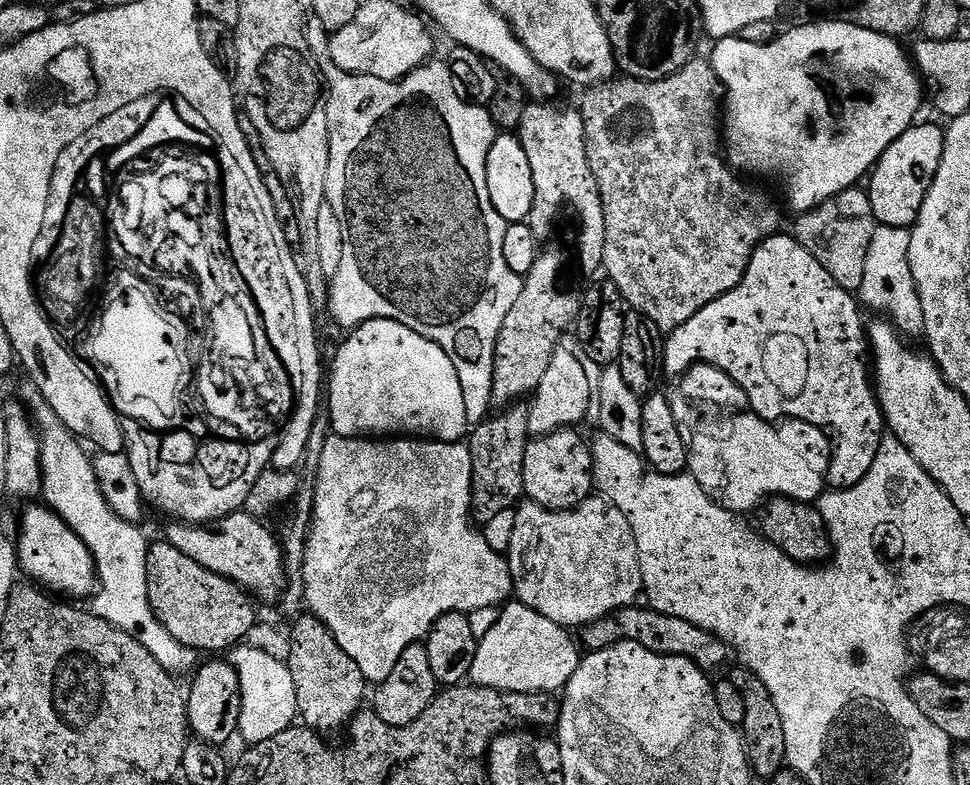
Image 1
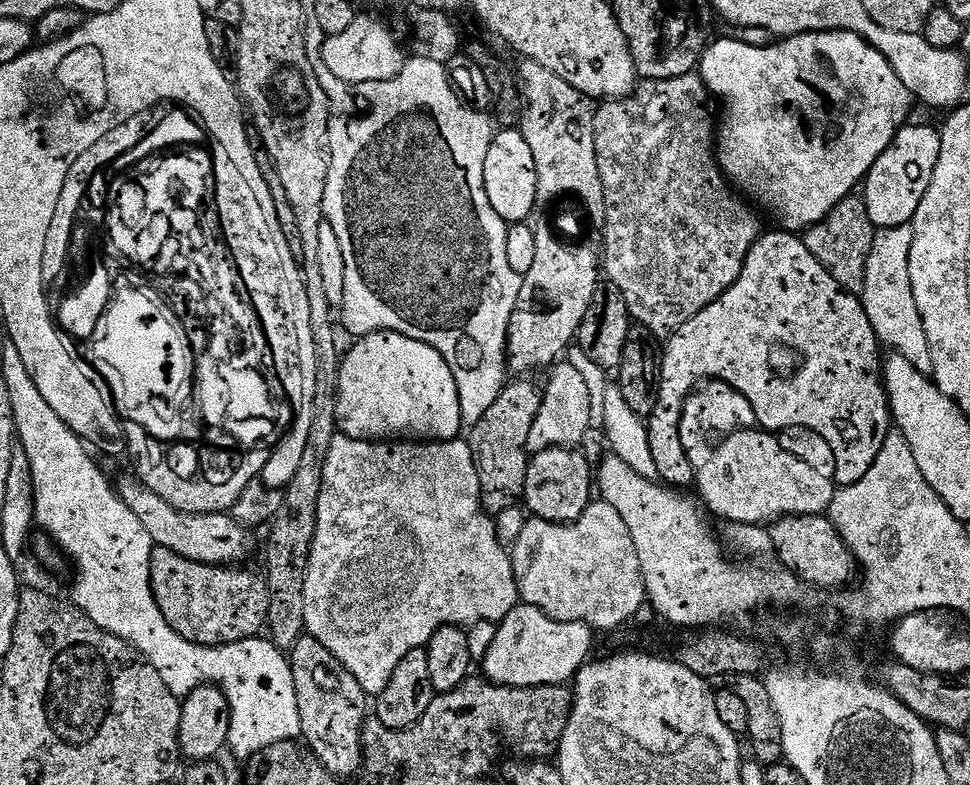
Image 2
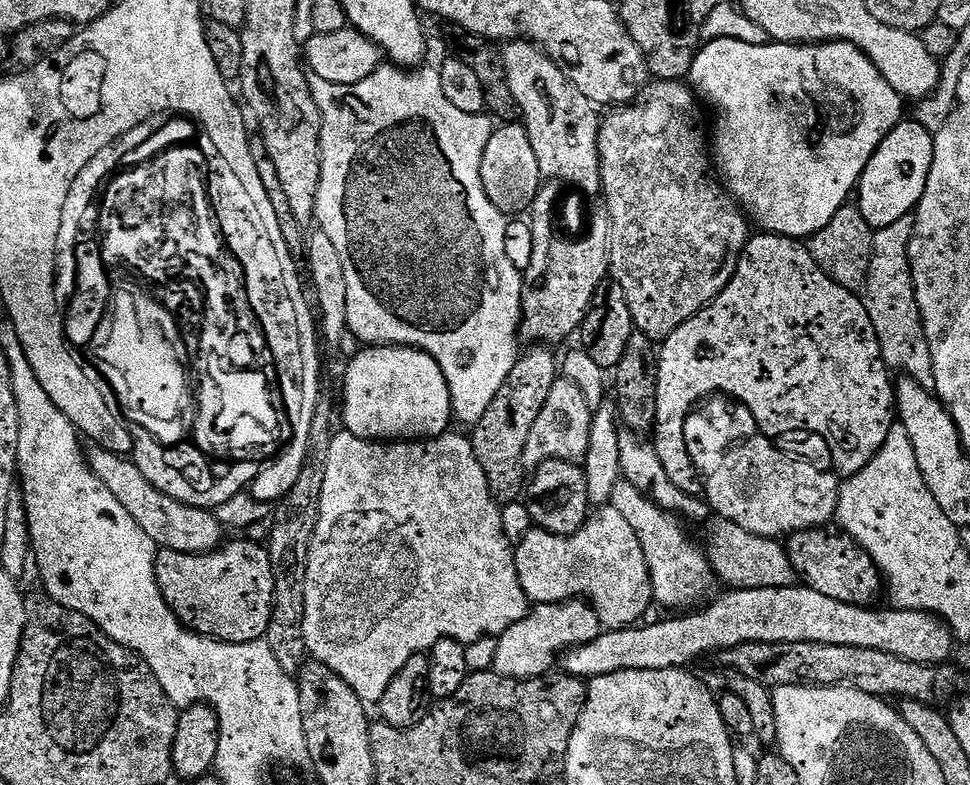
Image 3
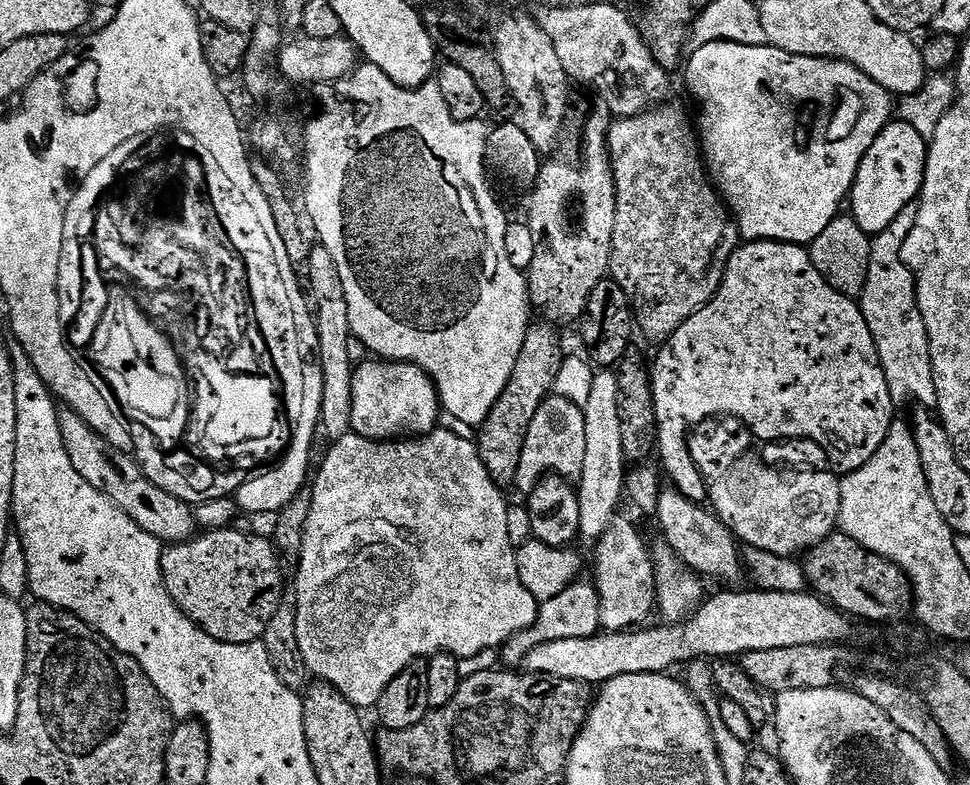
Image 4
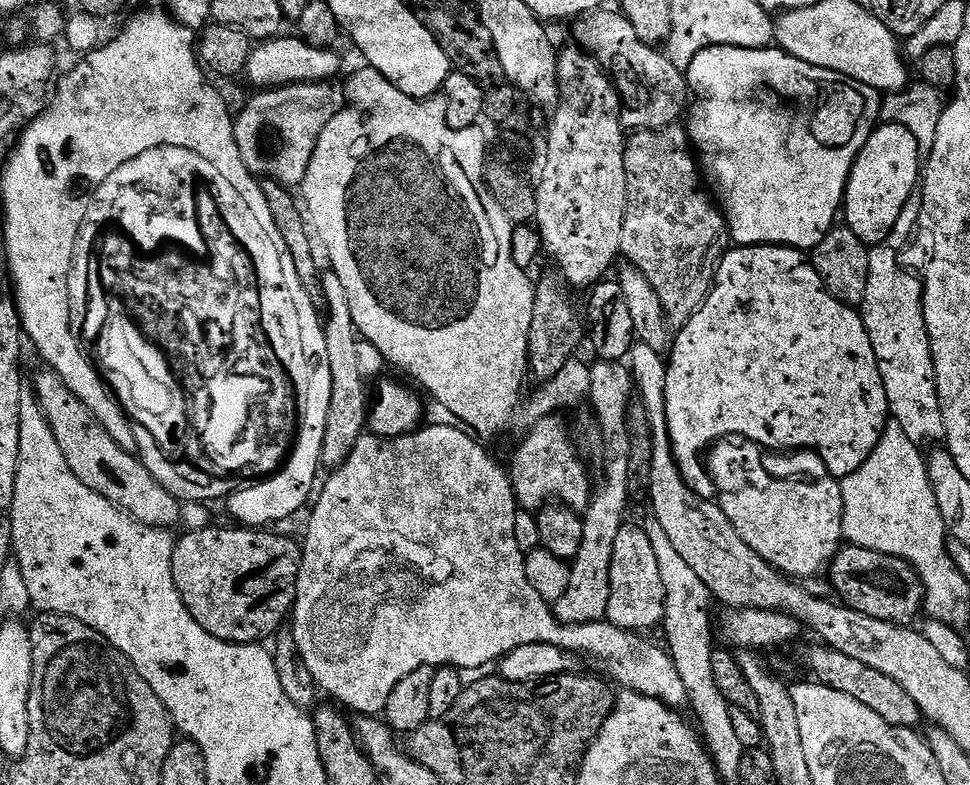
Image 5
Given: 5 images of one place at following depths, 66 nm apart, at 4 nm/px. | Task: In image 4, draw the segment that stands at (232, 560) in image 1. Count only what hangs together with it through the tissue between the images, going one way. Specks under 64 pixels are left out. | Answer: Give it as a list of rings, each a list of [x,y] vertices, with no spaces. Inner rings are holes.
[[[64,410],[59,415],[66,452],[74,469],[86,482],[104,492],[142,530],[165,545],[183,544],[197,535],[198,525],[193,516],[193,505],[159,489],[150,478],[144,476],[143,470],[129,453],[114,450],[114,446],[110,446],[110,442],[106,442],[98,433],[92,432],[90,426],[78,418],[78,414]]]

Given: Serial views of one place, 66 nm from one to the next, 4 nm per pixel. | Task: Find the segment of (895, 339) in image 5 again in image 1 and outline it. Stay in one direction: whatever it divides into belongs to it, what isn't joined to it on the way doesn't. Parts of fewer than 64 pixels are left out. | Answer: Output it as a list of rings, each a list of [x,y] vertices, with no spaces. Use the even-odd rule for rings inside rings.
[[[881,224],[870,238],[870,250],[866,254],[866,274],[862,274],[862,286],[858,300],[865,309],[873,308],[876,314],[887,319],[901,337],[924,335],[922,302],[916,293],[914,274],[910,270],[911,231],[898,226]],[[868,307],[868,308],[867,308]]]

